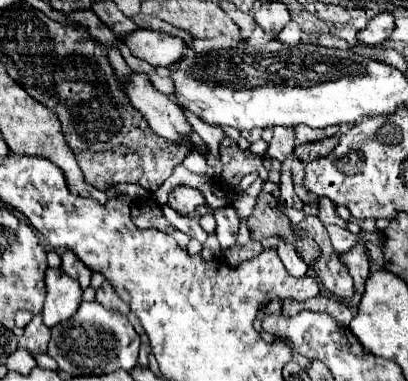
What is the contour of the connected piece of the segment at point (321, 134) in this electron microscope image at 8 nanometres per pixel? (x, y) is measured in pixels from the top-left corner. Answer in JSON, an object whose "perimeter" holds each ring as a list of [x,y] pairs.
{"perimeter":[[[296,126],[296,142],[312,142],[312,140],[324,140],[328,136],[332,136],[336,132],[332,132],[332,128],[324,128],[324,130],[314,130],[314,128],[306,128],[306,126]]]}

